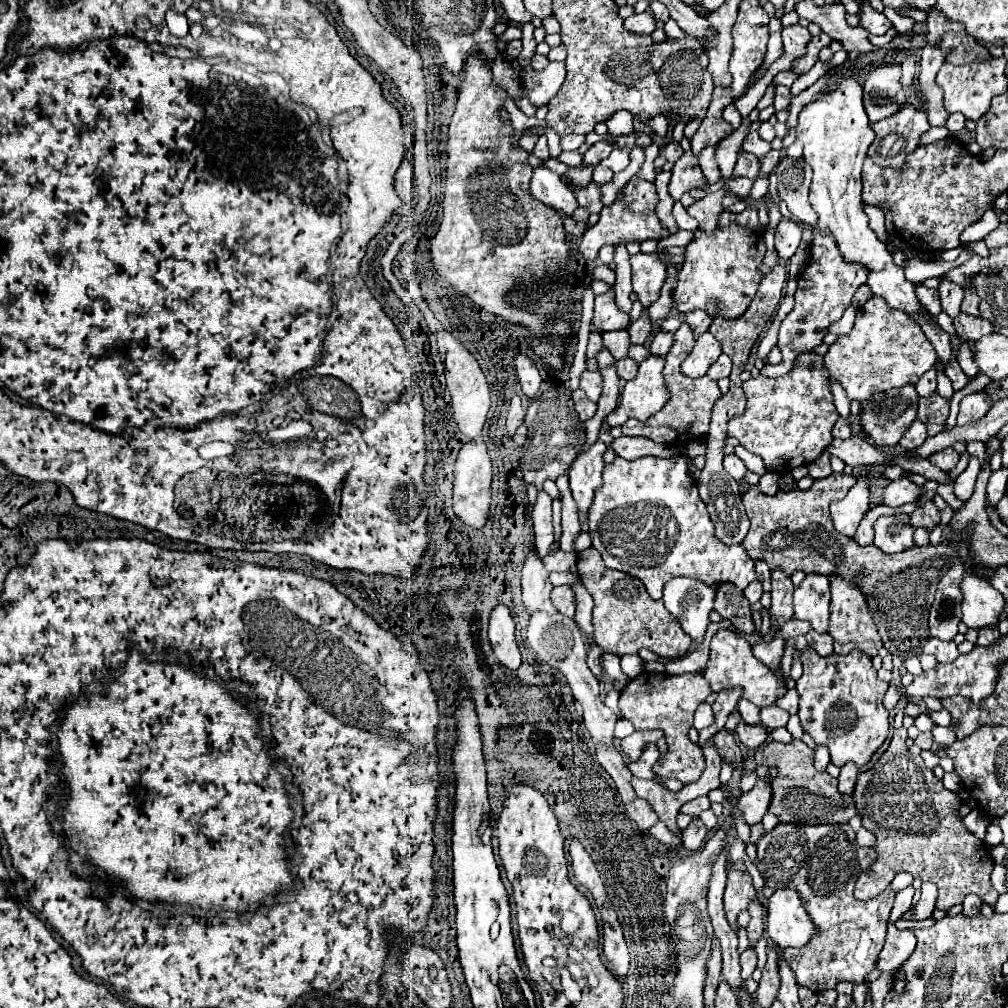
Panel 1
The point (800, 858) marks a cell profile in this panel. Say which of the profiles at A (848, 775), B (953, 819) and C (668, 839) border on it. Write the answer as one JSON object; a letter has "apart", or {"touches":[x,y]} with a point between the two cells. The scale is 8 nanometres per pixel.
{"A":"apart","B":{"touches":[858,878]},"C":"apart"}

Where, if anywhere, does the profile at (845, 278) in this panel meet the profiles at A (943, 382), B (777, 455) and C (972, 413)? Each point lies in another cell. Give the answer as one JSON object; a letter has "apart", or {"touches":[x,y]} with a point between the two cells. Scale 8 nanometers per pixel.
{"A":"apart","B":{"touches":[790,370]},"C":"apart"}

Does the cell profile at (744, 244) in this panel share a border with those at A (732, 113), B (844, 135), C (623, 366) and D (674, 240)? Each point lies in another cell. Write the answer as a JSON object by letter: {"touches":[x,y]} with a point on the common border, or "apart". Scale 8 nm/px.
{"A":"apart","B":"apart","C":"apart","D":{"touches":[690,240]}}

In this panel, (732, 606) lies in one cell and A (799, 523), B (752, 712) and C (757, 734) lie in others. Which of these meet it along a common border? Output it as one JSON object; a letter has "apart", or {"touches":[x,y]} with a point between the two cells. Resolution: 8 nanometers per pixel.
{"A":"apart","B":"apart","C":"apart"}

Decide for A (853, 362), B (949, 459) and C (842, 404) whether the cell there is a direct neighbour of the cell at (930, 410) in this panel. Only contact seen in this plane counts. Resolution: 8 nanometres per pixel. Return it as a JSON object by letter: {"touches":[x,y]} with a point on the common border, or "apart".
{"A":{"touches":[928,395]},"B":"apart","C":"apart"}

